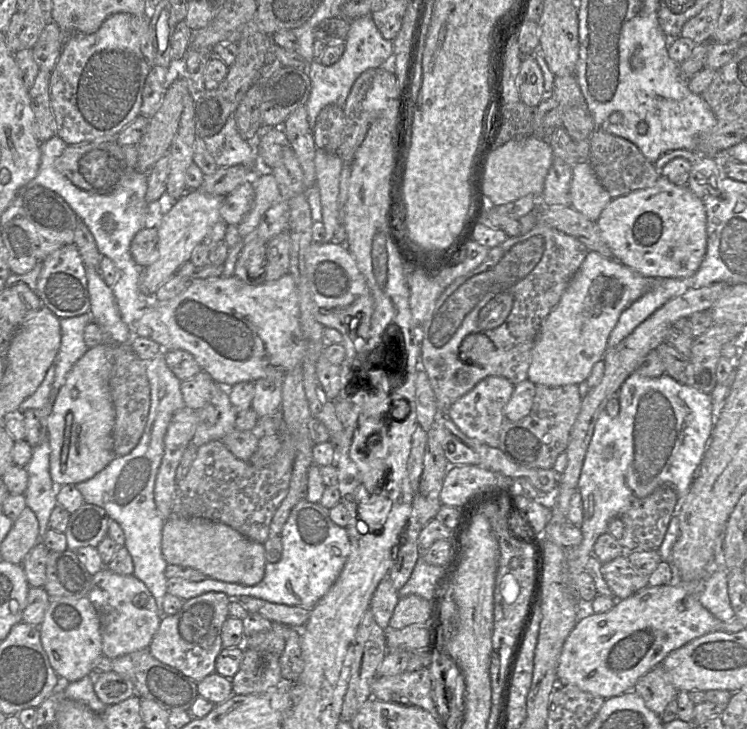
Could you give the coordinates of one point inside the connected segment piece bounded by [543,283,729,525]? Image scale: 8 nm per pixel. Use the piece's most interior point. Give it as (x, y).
(621, 361)

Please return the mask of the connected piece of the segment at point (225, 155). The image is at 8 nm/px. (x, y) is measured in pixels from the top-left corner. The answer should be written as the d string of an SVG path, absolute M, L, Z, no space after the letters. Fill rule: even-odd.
M233 114L217 134L202 139L218 167L254 165L256 153L253 141L241 137Z

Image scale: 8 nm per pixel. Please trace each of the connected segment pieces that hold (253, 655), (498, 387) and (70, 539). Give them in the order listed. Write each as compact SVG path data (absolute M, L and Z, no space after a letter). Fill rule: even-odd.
M245 648L240 669L231 680L233 694L264 693L284 683L279 658L267 651Z
M488 376L471 391L456 400L449 407L446 415L467 437L491 447L498 447L500 429L506 420L504 408L514 391L514 386L506 378Z
M84 502L78 510L70 514L64 532L67 549L76 551L85 546L97 547L108 534L110 520L113 519L103 508Z

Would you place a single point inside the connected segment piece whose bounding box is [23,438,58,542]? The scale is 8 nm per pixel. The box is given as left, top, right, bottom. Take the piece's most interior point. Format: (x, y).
(40, 495)

